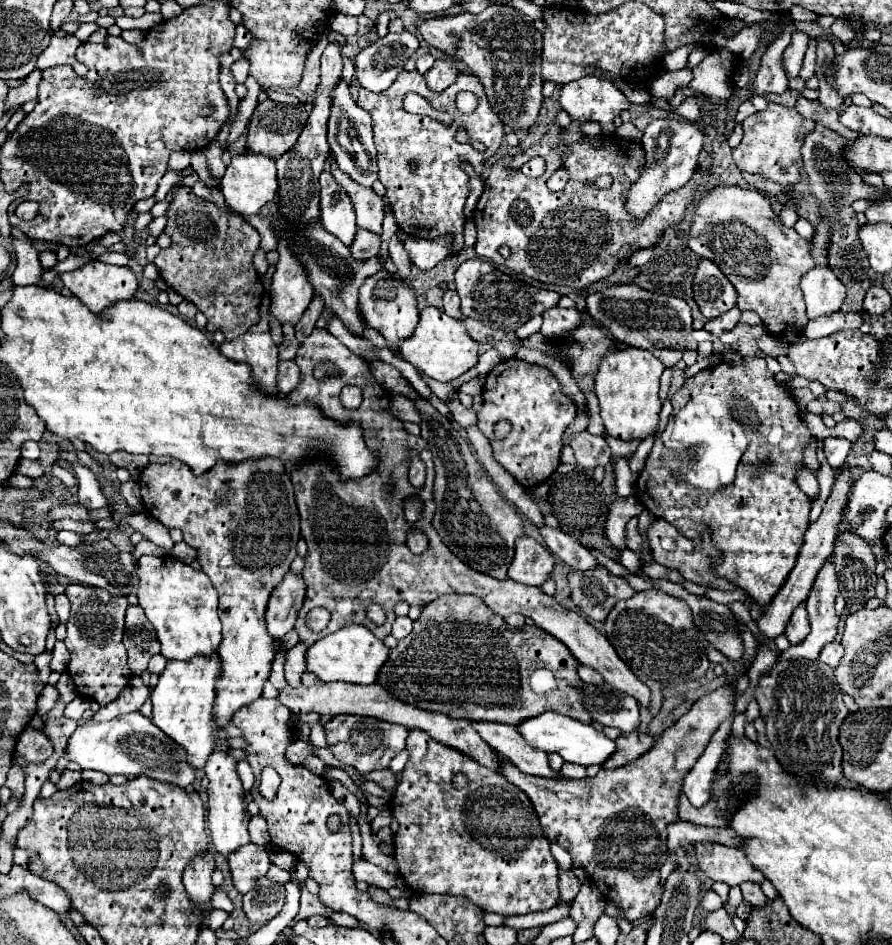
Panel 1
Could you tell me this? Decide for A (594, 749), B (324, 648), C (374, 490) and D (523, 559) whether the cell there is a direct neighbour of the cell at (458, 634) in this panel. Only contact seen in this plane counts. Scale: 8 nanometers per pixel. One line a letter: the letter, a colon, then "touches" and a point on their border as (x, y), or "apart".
A: touches (556, 713)
B: touches (383, 665)
C: touches (467, 594)
D: apart

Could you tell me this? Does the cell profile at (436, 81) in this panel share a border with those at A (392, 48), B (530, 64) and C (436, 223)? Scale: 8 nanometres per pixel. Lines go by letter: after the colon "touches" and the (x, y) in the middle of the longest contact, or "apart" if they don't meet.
A: apart
B: touches (454, 59)
C: touches (437, 91)

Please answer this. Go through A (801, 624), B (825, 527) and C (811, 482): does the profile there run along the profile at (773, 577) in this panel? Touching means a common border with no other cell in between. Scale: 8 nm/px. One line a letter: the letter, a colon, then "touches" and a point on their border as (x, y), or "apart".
A: apart
B: touches (792, 568)
C: touches (800, 487)

